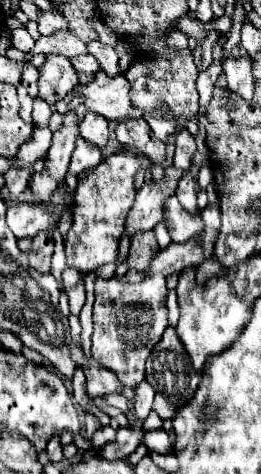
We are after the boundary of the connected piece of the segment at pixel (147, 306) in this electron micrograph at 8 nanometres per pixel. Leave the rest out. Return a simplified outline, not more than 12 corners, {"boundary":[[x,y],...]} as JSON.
{"boundary":[[169,243],[147,273],[95,279],[91,353],[127,387],[167,323],[165,277],[213,257],[201,243]]}

